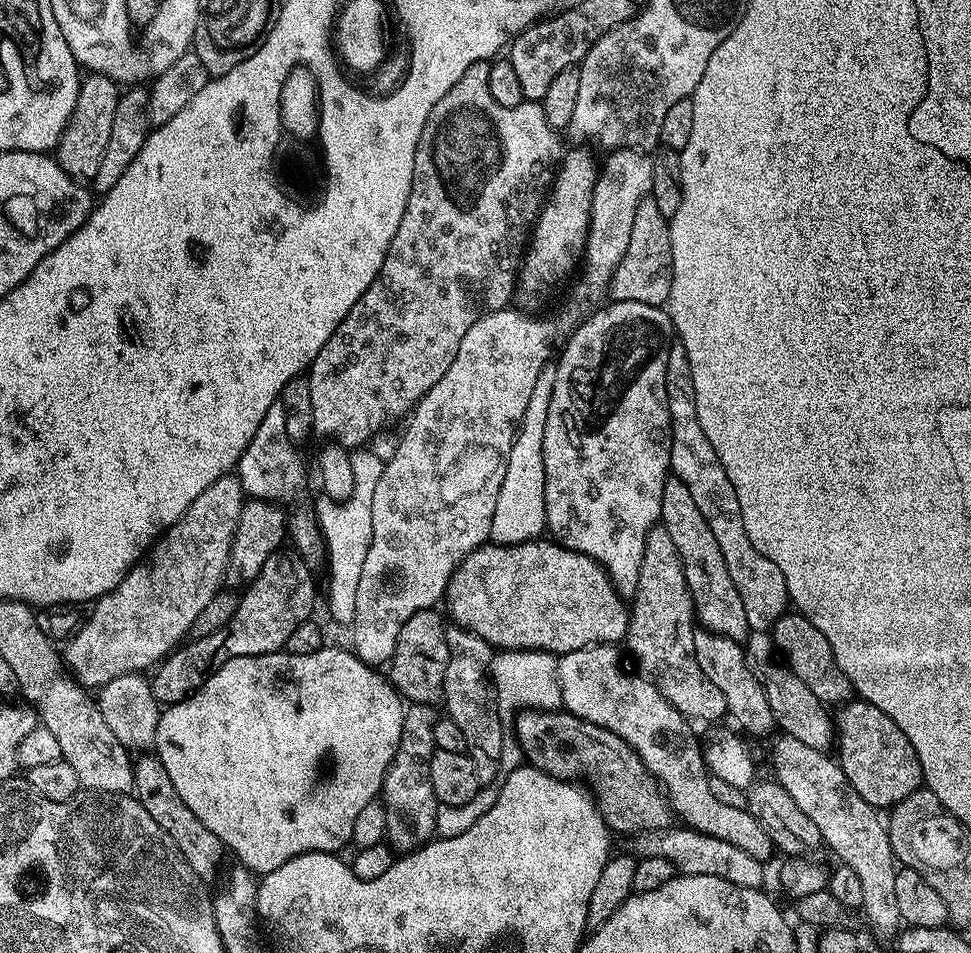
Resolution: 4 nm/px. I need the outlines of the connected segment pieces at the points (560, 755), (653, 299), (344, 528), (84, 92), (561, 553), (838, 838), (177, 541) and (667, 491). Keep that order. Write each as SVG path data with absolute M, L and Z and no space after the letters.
M525 708L515 714L514 721L516 721L514 737L520 744L523 759L530 762L531 767L538 768L559 780L573 782L592 780L590 788L594 793L596 806L613 833L622 832L628 836L627 838L635 838L641 832L662 832L665 828L673 827L674 813L664 789L648 772L638 753L622 738L618 738L618 734L614 734L608 728L591 724L589 720L578 718L567 710L540 711Z
M645 198L638 202L638 211L634 214L634 226L630 233L630 246L626 246L626 254L622 262L618 262L618 270L614 270L608 291L613 301L629 300L664 306L668 303L671 285L670 220L662 214L662 210L658 210L658 202Z
M361 446L350 452L350 463L353 471L354 490L349 499L338 503L325 495L319 497L314 509L314 516L320 528L321 536L324 537L324 552L326 560L328 556L328 612L344 626L351 625L354 618L354 602L358 599L358 582L362 579L362 566L366 562L366 550L370 550L373 540L373 506L374 489L378 479L382 476L384 460L382 456L370 451L370 448Z
M97 72L85 75L80 82L78 102L74 102L74 110L70 114L62 138L56 143L54 159L57 164L70 174L73 180L91 182L94 174L98 174L98 166L102 162L102 153L106 150L106 142L110 142L110 130L114 123L114 110L120 101L121 89L115 80L106 78Z
M548 538L527 540L521 544L481 544L457 566L450 578L447 604L447 615L452 615L459 627L478 634L496 650L520 649L563 654L591 644L616 646L628 635L630 608L625 597L613 586L608 572L594 558L565 548L563 544Z
M779 735L770 752L770 760L774 770L773 777L790 794L790 798L794 798L794 802L798 802L798 808L806 814L806 818L810 818L810 822L814 822L814 826L818 826L821 841L826 845L826 848L828 844L830 851L836 852L837 858L840 859L837 861L850 870L854 870L854 874L858 874L859 880L862 881L860 908L873 930L880 936L893 935L892 937L895 937L901 931L902 921L898 910L898 897L894 895L894 878L898 871L898 863L896 864L895 858L892 857L894 855L892 836L884 829L883 822L876 817L879 816L877 809L870 807L857 794L854 786L850 786L850 782L841 770L839 763L835 759L832 761L828 755L827 751L819 752L802 742L798 742L798 738Z
M229 474L210 482L188 509L171 524L148 549L146 555L126 573L113 592L95 601L92 613L80 624L76 633L67 641L62 659L71 675L89 690L99 689L101 684L119 676L143 673L160 663L191 633L194 618L210 603L210 598L221 591L224 571L228 569L230 550L234 542L234 530L238 530L238 514L246 499L243 486L236 474Z
M669 475L668 481L664 483L659 523L670 530L670 538L674 538L674 546L678 546L686 574L686 586L692 595L694 616L699 625L716 635L724 635L739 642L747 641L750 629L746 606L742 606L742 594L738 594L730 578L718 538L714 538L714 530L710 530L706 518L702 518L702 510L698 510L686 482L674 475Z

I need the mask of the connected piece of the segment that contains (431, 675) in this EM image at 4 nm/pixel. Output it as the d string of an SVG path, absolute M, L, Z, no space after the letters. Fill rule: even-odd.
M427 608L418 610L418 614L406 618L406 626L402 626L402 634L398 634L398 642L394 646L394 654L386 676L392 687L408 704L436 706L444 699L444 675L450 650L446 646L444 633L446 620L438 613L436 608Z

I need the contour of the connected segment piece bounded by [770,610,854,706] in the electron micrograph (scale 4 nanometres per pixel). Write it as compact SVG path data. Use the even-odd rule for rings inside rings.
M789 610L780 616L771 628L772 643L777 653L781 652L783 663L814 690L814 694L826 706L847 704L853 699L854 691L850 678L842 674L838 662L834 658L834 650L830 642L826 642L826 634L818 630L807 618L798 611ZM833 704L833 705L832 705Z

